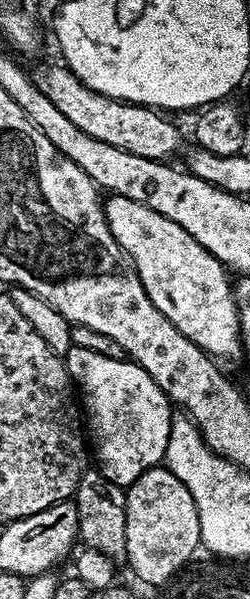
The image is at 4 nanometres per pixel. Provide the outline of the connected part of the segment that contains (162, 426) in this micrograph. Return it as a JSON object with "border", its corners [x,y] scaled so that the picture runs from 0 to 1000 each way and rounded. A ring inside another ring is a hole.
{"border":[[[300,578],[272,583],[252,604],[332,673],[340,668],[368,686],[372,718],[416,728],[400,735],[392,786],[440,798],[440,805],[516,811],[572,788],[628,780],[664,758],[664,738],[696,699],[692,676],[632,638],[524,599],[424,598],[424,591],[376,591],[376,584]]]}

